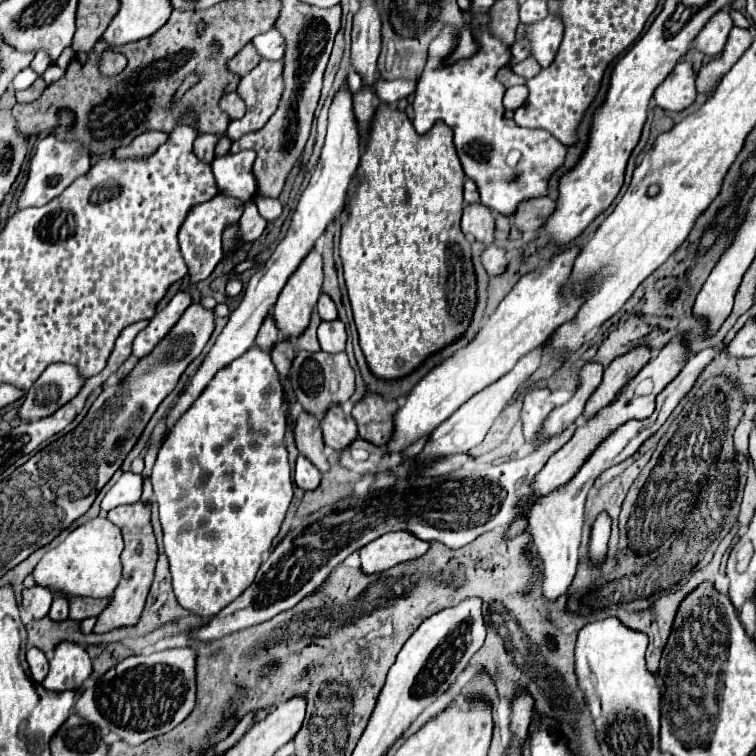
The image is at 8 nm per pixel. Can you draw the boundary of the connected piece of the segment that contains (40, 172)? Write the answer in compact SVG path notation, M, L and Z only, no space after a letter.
M47 135L39 141L35 155L31 159L31 171L27 185L19 197L19 209L23 207L41 207L61 195L77 177L89 171L91 163L87 157L87 147L79 141L59 141L55 135Z

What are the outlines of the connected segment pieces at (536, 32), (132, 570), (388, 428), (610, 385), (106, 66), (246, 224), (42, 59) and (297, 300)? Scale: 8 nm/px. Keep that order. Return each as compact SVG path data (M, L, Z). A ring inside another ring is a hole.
M549 15L545 17L543 21L531 25L531 27L525 27L525 25L519 25L519 39L521 37L527 37L529 43L531 43L531 49L533 49L533 55L535 59L539 61L541 67L549 67L551 61L555 59L557 55L557 49L561 45L561 39L563 39L563 21L561 17L555 17L555 15Z
M141 501L133 505L121 505L113 511L109 511L109 521L115 523L125 539L125 551L121 555L123 559L123 577L111 597L111 605L97 617L97 623L93 627L93 633L109 633L119 627L131 627L137 625L145 599L155 575L155 561L157 561L157 545L155 545L155 535L151 529L151 507L143 505Z
M367 395L363 397L355 407L353 407L353 419L357 421L359 427L359 437L373 443L373 445L387 445L393 437L393 415L399 409L395 401L383 401L379 395Z
M635 347L633 351L617 357L609 367L605 367L603 381L597 387L597 391L591 395L591 399L587 401L583 419L591 417L591 413L599 413L603 405L611 403L615 393L619 393L621 385L625 385L635 373L639 373L639 369L651 359L651 355L653 353L649 347Z
M103 53L103 59L101 59L99 65L101 65L99 69L101 69L103 75L115 75L121 69L125 69L127 59L123 55L119 55L119 53Z
M253 201L245 203L245 211L243 211L241 219L239 219L241 239L243 239L245 243L255 241L255 239L257 239L257 237L263 233L265 225L267 225L267 221L265 221L265 219L259 215L259 211L257 211L255 203L253 203Z
M39 51L37 55L35 55L35 59L33 59L33 63L31 63L31 69L35 69L39 75L51 65L51 61L49 61L51 57L49 57L49 53L47 51Z
M311 251L305 259L303 265L299 265L299 269L291 275L291 281L287 281L287 285L283 287L283 293L279 295L279 301L273 307L273 319L277 329L281 331L285 341L291 341L295 337L299 337L311 321L311 313L317 305L317 299L321 295L321 285L323 285L323 263L321 263L321 255L317 255L315 251Z

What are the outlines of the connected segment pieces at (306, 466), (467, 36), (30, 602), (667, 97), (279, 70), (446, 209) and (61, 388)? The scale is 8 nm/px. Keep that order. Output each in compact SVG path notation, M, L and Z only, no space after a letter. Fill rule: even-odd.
M299 455L295 467L295 485L303 491L313 491L319 487L319 483L321 483L321 473L315 469L315 465L311 465L311 461Z
M463 27L460 31L460 41L457 49L454 51L451 57L445 59L447 65L454 63L459 59L471 57L477 52L477 42L473 39L472 33L468 27Z
M31 587L31 589L23 589L23 609L29 611L33 615L33 619L41 619L49 613L53 601L53 593L49 589L39 589L39 587Z
M681 61L653 93L653 101L665 111L683 111L695 97L695 71L691 61Z
M263 59L251 73L241 77L237 93L247 103L247 113L243 119L229 123L227 137L237 141L245 133L259 131L277 111L283 89L283 61Z
M385 103L379 105L371 123L369 141L361 155L357 187L339 243L359 345L369 371L377 379L395 381L411 375L433 353L457 341L473 321L477 277L471 263L471 243L459 227L463 181L465 173L459 165L455 147L451 147L451 133L445 125L435 125L427 137L417 137L405 113Z
M49 365L35 385L27 391L19 409L21 419L43 419L53 415L59 407L69 403L83 387L85 377L73 365Z

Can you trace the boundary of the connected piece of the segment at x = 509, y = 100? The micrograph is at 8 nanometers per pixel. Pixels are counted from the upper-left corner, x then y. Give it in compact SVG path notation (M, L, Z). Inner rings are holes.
M509 87L505 91L505 97L503 97L503 103L505 103L505 109L519 109L529 97L529 91L527 87Z

